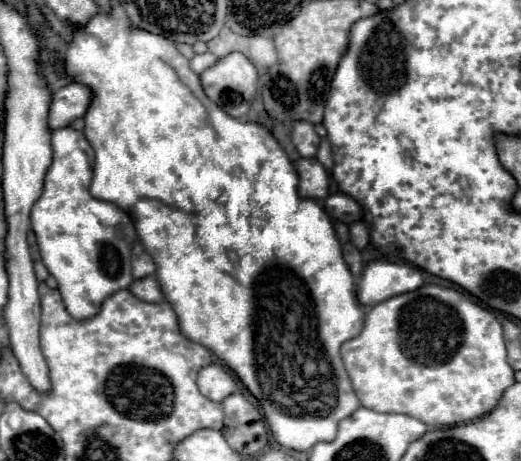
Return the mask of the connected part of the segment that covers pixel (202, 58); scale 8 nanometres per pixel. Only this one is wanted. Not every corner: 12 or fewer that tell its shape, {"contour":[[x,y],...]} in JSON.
{"contour":[[214,53],[194,55],[190,61],[194,73],[206,71],[218,61]]}

